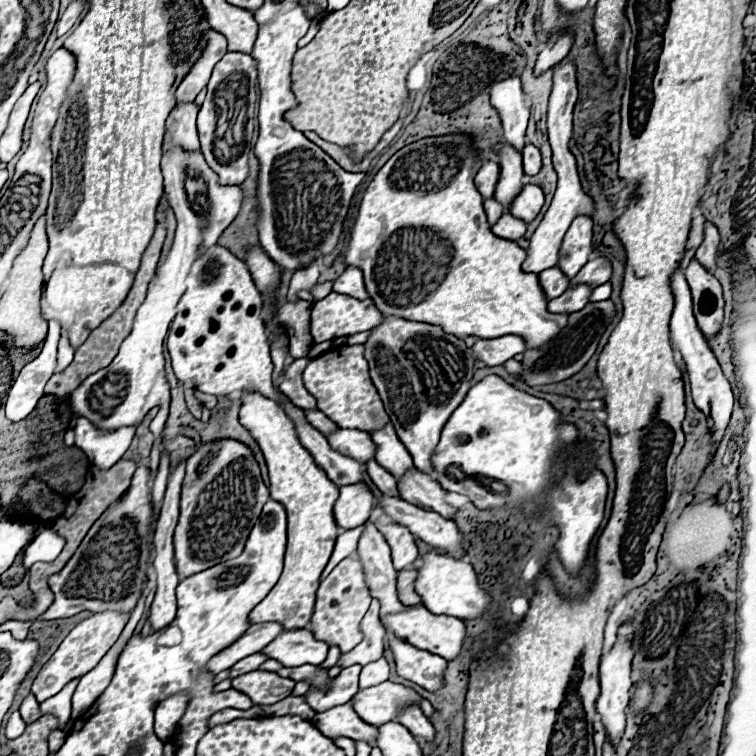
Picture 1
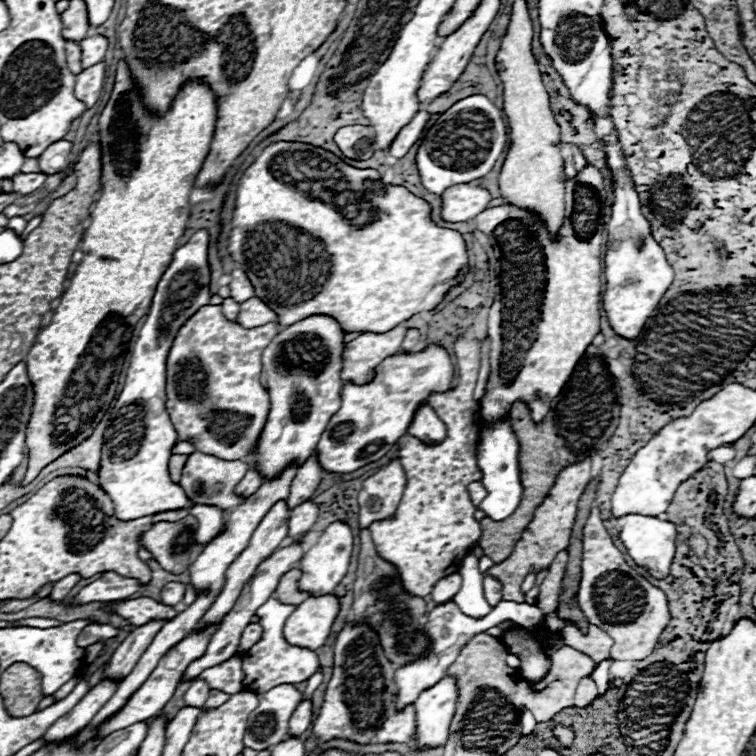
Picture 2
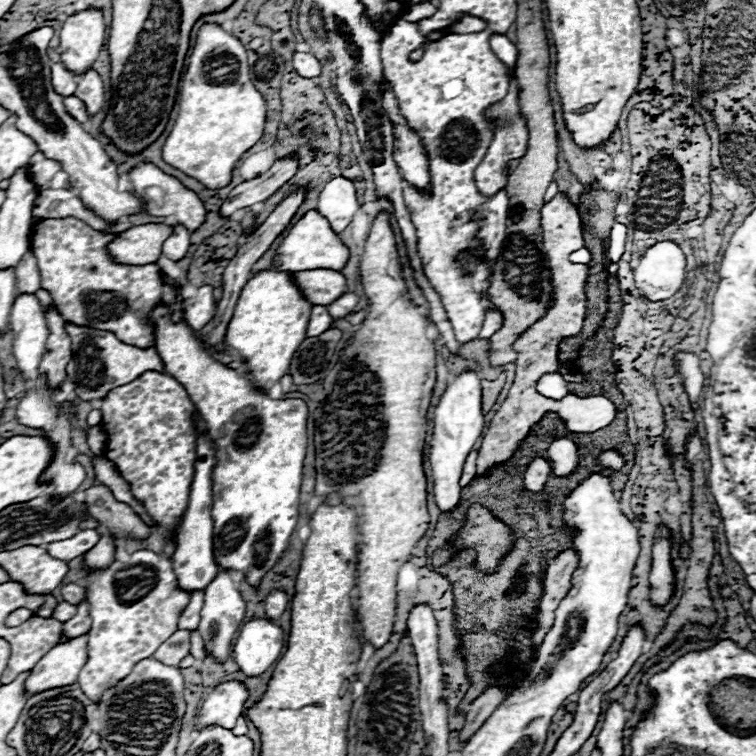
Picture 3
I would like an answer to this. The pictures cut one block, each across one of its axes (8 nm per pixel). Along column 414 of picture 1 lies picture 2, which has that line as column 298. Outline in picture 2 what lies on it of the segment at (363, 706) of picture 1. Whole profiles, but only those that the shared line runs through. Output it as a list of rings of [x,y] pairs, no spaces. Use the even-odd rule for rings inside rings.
[[[282,684],[274,686],[258,698],[258,706],[250,712],[248,718],[244,746],[250,746],[254,750],[266,750],[286,738],[288,720],[298,708],[302,694],[294,686]]]

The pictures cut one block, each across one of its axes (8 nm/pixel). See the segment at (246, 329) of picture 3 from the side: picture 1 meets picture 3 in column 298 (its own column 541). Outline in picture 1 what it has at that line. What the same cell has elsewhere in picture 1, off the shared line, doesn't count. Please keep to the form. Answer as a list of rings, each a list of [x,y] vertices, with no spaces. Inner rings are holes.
[[[462,134],[422,138],[400,148],[364,190],[342,260],[346,266],[358,266],[364,272],[366,290],[382,314],[442,326],[446,334],[458,338],[522,334],[528,348],[538,348],[566,326],[568,314],[550,314],[546,310],[548,302],[538,284],[538,276],[534,276],[534,272],[522,272],[526,250],[512,240],[492,234],[482,208],[482,196],[474,188],[478,168],[480,158],[470,148],[470,140]]]

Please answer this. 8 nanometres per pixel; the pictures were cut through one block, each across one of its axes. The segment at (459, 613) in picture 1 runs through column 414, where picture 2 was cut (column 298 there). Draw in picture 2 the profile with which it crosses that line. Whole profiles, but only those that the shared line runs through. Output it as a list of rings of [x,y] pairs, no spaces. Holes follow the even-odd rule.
[[[332,522],[320,534],[318,542],[314,546],[310,546],[308,552],[302,556],[302,560],[300,560],[302,576],[298,580],[298,588],[310,592],[310,596],[330,594],[340,584],[340,580],[346,576],[348,564],[350,564],[350,554],[352,554],[352,530],[344,522]]]

